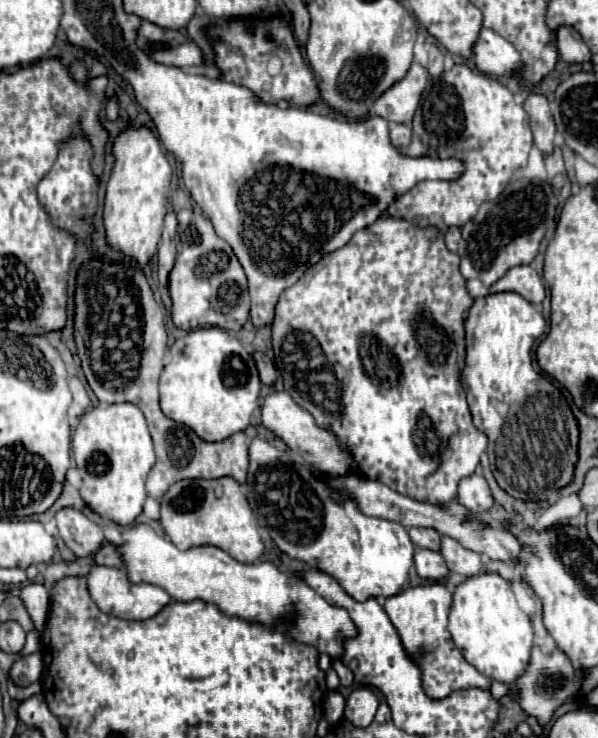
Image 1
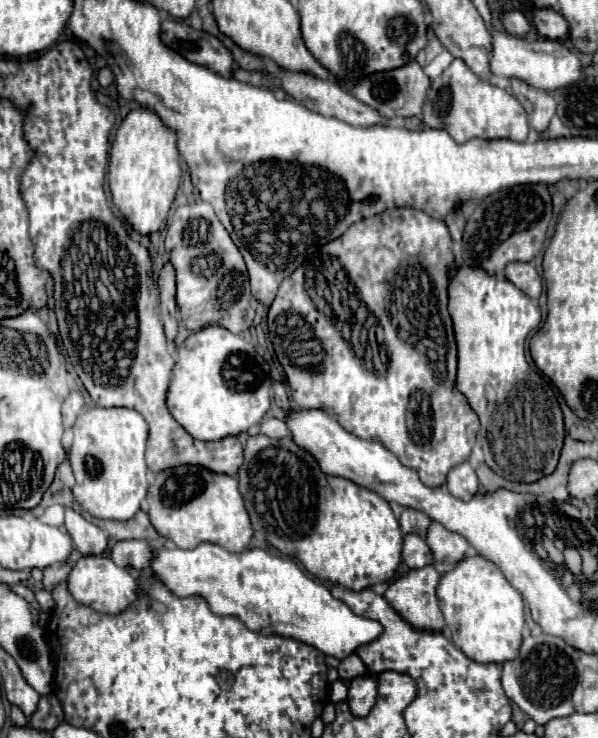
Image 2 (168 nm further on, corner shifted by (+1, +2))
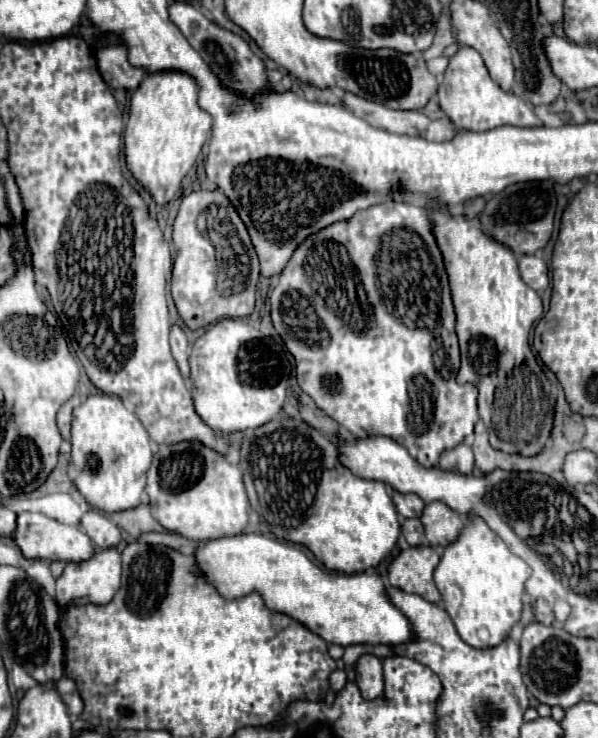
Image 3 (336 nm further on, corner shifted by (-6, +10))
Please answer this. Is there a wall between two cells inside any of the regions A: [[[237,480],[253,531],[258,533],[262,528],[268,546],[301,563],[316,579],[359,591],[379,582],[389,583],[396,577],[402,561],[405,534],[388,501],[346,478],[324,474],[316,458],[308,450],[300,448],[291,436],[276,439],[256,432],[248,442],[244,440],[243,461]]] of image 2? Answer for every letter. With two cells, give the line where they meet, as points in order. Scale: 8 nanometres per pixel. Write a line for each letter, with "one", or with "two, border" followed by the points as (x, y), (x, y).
A: one

